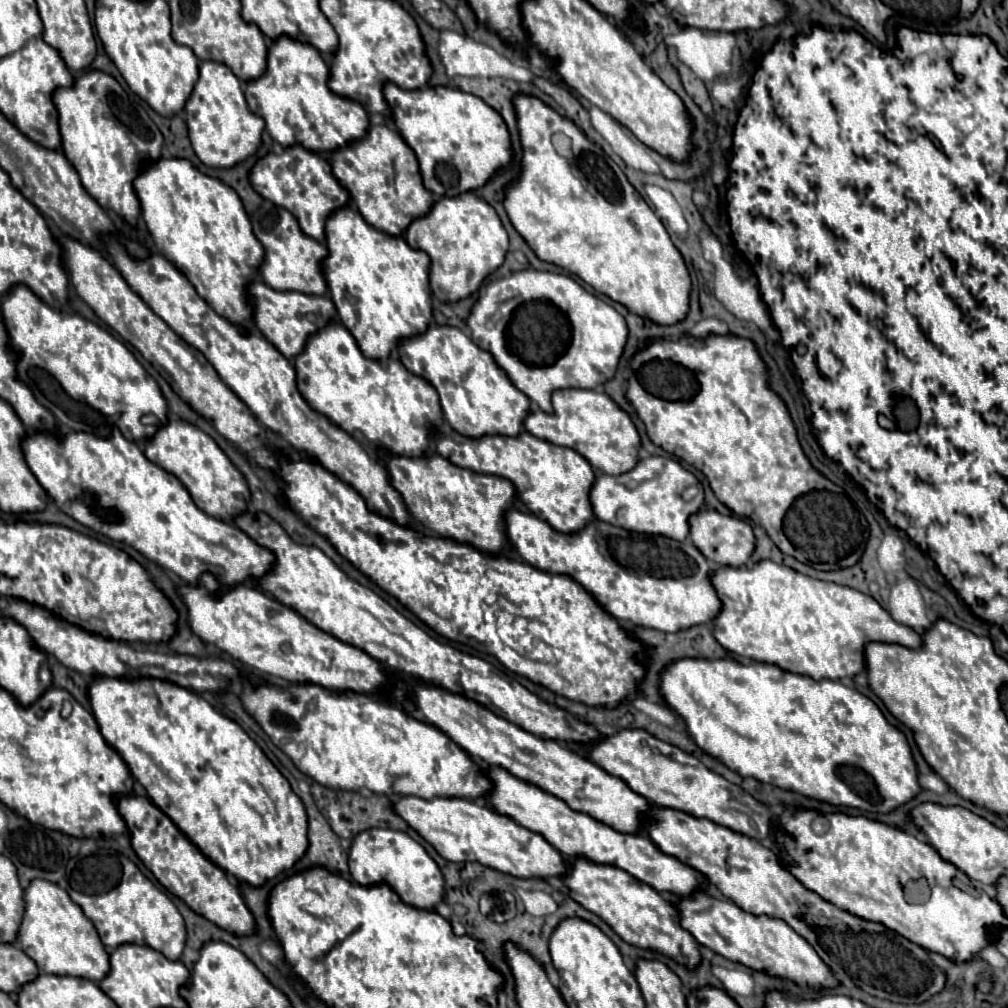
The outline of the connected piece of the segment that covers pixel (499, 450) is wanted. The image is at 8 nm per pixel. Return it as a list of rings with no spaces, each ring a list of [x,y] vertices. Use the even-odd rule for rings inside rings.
[[[449,430],[449,436],[439,434],[435,446],[443,458],[451,460],[459,468],[511,480],[517,488],[521,508],[539,516],[541,520],[547,520],[557,532],[575,532],[575,528],[583,528],[583,524],[593,518],[587,492],[591,490],[595,472],[591,464],[571,448],[539,440],[529,432],[521,432],[517,438],[491,436],[475,440],[463,438],[455,430]]]

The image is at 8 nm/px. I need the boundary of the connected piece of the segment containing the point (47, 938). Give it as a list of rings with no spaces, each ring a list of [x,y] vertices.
[[[33,880],[25,890],[25,916],[19,928],[17,944],[29,958],[35,960],[41,974],[65,974],[101,982],[109,972],[109,954],[91,920],[63,888],[47,880]]]

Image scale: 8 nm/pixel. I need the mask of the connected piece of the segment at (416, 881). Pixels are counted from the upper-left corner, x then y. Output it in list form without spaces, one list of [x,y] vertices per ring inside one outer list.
[[[371,828],[359,832],[349,850],[349,872],[353,880],[361,886],[387,884],[405,904],[421,910],[433,910],[443,900],[445,878],[437,862],[425,852],[425,848],[415,842],[409,834],[389,828]]]

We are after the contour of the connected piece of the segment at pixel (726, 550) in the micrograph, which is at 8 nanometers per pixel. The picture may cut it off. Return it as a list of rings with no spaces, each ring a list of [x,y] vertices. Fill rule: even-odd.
[[[701,510],[697,514],[691,516],[689,520],[691,524],[691,540],[693,544],[701,550],[701,554],[715,562],[715,564],[721,564],[721,566],[731,566],[731,568],[739,568],[739,566],[745,566],[747,560],[751,558],[753,550],[755,550],[755,536],[753,536],[753,528],[737,518],[737,516],[725,516],[725,514],[719,514],[717,510]]]

